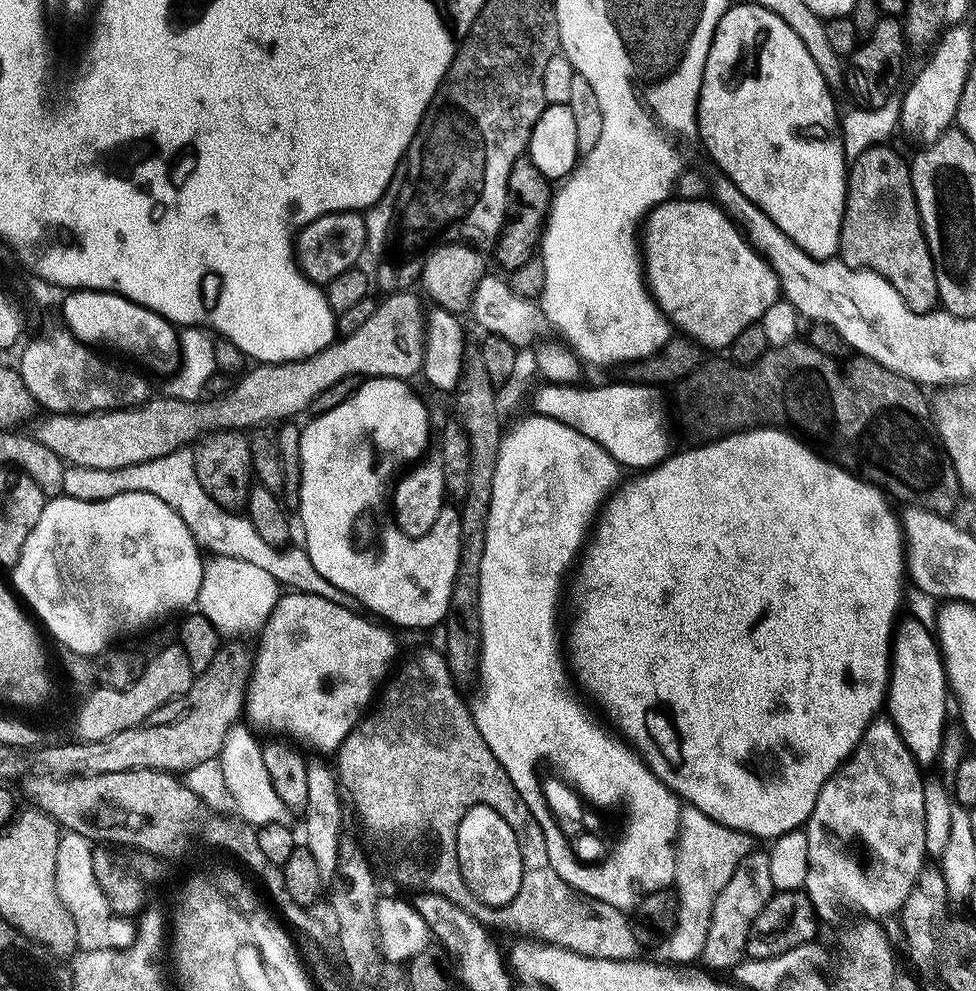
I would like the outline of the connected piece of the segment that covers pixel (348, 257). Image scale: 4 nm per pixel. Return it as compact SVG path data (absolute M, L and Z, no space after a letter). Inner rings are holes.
M359 211L327 212L317 220L311 220L308 227L300 229L294 237L294 255L301 272L309 280L324 286L350 268L357 267L360 255L365 255L367 230L363 215Z

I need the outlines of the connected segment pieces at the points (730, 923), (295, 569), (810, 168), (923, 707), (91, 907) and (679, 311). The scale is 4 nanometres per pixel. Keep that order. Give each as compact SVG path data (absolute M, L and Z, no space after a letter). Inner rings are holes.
M753 850L746 858L738 862L736 869L730 874L730 880L718 894L714 902L714 910L710 918L710 926L706 930L706 946L702 957L703 963L708 963L709 969L728 968L735 969L738 963L736 956L736 932L747 934L754 918L766 906L768 899L774 894L770 866L768 865L768 852Z
M205 499L203 503L208 512L202 513L201 516L189 515L187 522L192 537L196 539L196 543L205 553L212 556L240 558L242 562L250 562L252 565L266 570L266 574L273 576L277 584L293 592L305 592L306 594L321 596L330 602L338 602L338 606L346 606L351 609L357 607L353 596L347 596L345 592L338 590L338 586L326 582L326 578L322 578L322 574L318 574L318 570L314 570L314 562L308 560L307 548L303 546L297 546L297 548L292 548L293 546L283 548L270 546L263 539L258 538L258 533L254 530L247 515L221 508L213 500Z
M758 2L752 4L736 4L725 11L723 18L718 22L716 32L712 35L712 45L706 58L704 77L701 80L700 97L696 108L696 128L700 132L700 140L704 143L706 151L712 155L712 160L717 164L719 171L732 180L738 188L750 200L760 207L770 221L793 240L807 255L816 260L827 260L835 257L840 251L840 227L844 217L844 203L848 193L848 169L845 167L843 142L841 140L841 121L836 114L836 104L832 101L833 89L822 78L818 66L814 66L814 58L810 58L810 50L802 46L802 38L778 18L770 10L766 10Z
M913 618L905 619L895 625L892 634L886 716L904 739L904 745L910 750L912 759L917 765L924 766L940 752L948 704L950 708L950 689L936 638L922 622Z
M65 831L59 840L56 856L56 886L61 902L63 902L76 922L78 941L86 952L100 951L109 943L117 943L120 928L116 924L106 924L107 920L114 920L115 914L111 910L109 900L101 891L93 868L93 845L91 841L77 832Z
M669 198L665 200L663 204L657 205L656 208L653 208L652 211L649 212L642 224L642 267L648 290L652 293L652 299L656 301L661 312L668 317L673 327L678 326L684 331L681 333L684 333L689 339L692 339L705 349L727 349L733 340L737 338L738 334L744 330L746 325L757 323L760 317L764 316L765 311L780 298L781 288L778 283L778 278L769 263L748 243L744 234L739 230L739 227L732 222L718 204L706 198L696 200ZM663 240L668 240L669 248L664 248Z

